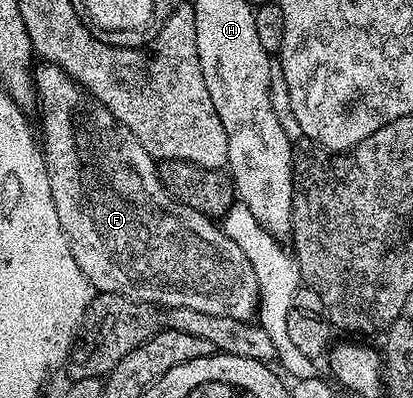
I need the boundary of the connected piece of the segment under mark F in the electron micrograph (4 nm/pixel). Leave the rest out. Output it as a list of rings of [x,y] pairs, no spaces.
[[[40,67],[33,70],[38,114],[40,113],[40,129],[44,132],[42,152],[44,161],[48,164],[50,191],[54,199],[54,211],[58,211],[58,223],[62,223],[62,231],[70,243],[70,251],[74,255],[74,263],[82,267],[82,275],[91,283],[93,290],[102,293],[117,293],[128,297],[131,301],[142,301],[146,305],[157,307],[190,307],[194,311],[206,311],[206,315],[226,315],[230,319],[252,321],[257,316],[257,306],[260,303],[258,279],[255,278],[254,267],[247,259],[245,252],[235,243],[234,239],[224,233],[223,228],[213,218],[204,213],[194,211],[182,203],[178,203],[166,191],[160,181],[157,162],[148,154],[146,147],[138,143],[134,131],[126,127],[102,104],[94,101],[84,92],[79,84],[68,77],[64,71],[55,67]]]

